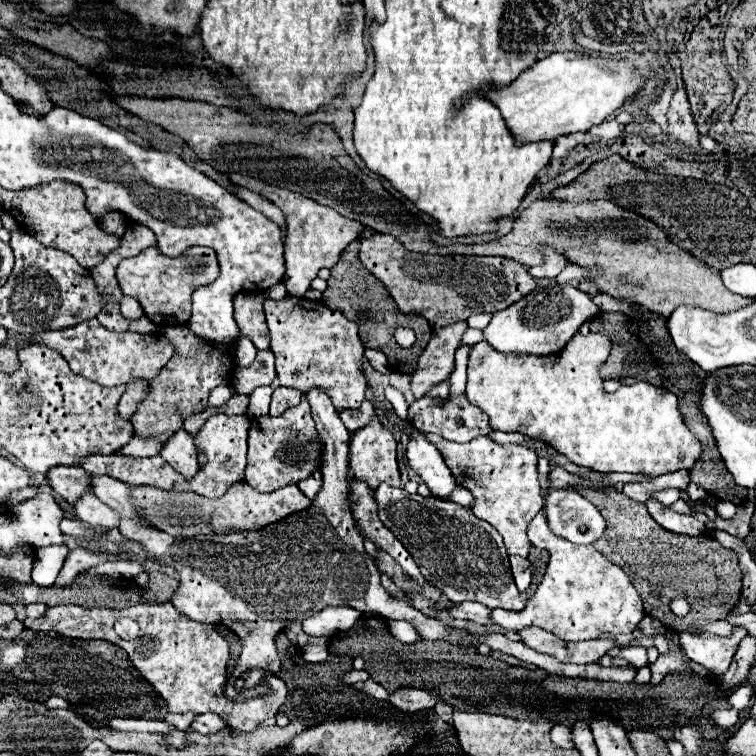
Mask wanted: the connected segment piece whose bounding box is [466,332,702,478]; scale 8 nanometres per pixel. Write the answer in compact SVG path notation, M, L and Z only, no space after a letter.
M590 332L588 336L576 334L562 352L552 356L502 356L482 340L470 348L466 398L488 416L494 430L522 432L538 438L564 454L570 462L596 472L642 472L656 478L666 472L690 470L700 458L702 446L686 428L676 396L648 382L620 386L608 394L602 386L600 366L608 360L610 348L612 342L604 332Z

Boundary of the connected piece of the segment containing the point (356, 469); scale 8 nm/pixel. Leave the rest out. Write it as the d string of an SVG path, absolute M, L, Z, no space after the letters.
M372 420L366 428L356 430L350 438L350 468L352 476L360 482L366 482L372 490L376 490L382 482L390 486L400 486L400 470L396 460L396 440L390 430L386 430L380 420Z

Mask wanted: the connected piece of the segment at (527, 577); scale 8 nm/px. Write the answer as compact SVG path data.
M510 556L510 566L512 566L512 574L514 574L518 590L526 592L532 580L532 566L528 564L526 558L520 558L520 556Z

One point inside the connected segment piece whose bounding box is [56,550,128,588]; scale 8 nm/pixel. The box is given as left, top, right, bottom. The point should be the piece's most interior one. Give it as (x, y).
(78, 560)

